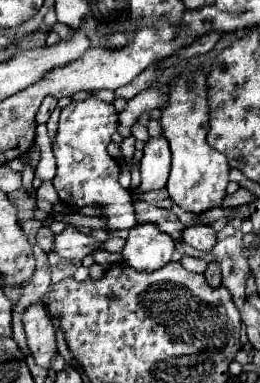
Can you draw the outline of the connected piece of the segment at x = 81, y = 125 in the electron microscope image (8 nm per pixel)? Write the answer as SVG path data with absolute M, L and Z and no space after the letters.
M86 98L82 102L72 102L60 114L60 126L54 142L54 156L58 172L54 188L64 204L70 206L100 206L106 208L106 230L130 230L136 224L132 196L118 184L120 166L110 158L106 146L118 130L118 112L112 104L98 98Z

